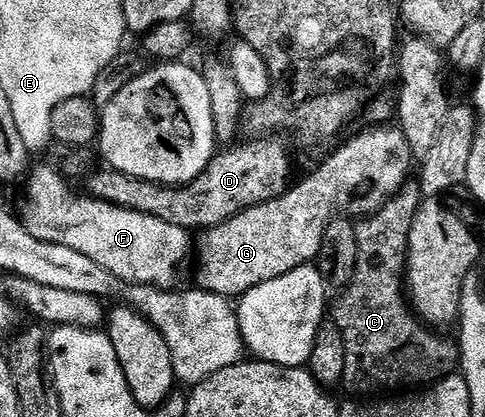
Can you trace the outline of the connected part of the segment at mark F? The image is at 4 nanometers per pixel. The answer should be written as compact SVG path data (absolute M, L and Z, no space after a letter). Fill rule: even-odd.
M56 167L37 168L28 173L25 184L25 216L23 223L25 229L32 236L43 242L51 242L59 246L71 246L71 250L79 250L79 254L85 254L91 258L91 262L97 262L111 274L115 274L120 280L129 284L147 284L150 288L172 289L177 280L177 271L185 260L185 255L190 255L190 233L179 226L171 226L171 222L163 222L159 218L149 216L146 212L136 212L130 208L121 208L118 204L108 204L106 200L90 198L88 195L76 196L69 192L66 177Z

